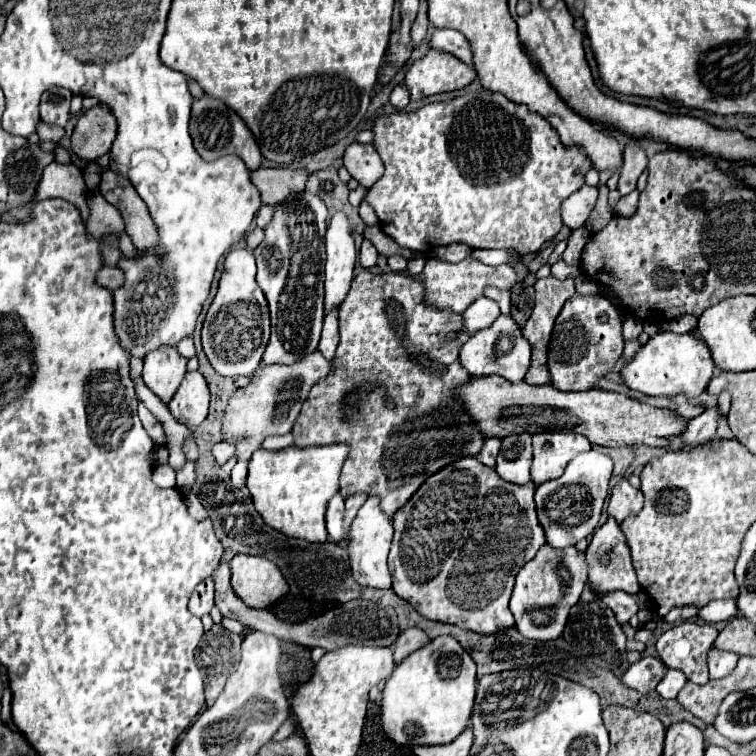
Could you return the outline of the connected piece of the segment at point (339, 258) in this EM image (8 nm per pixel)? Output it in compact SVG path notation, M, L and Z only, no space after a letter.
M337 211L325 233L325 313L341 305L353 279L353 269L357 263L357 249L351 235L349 217Z

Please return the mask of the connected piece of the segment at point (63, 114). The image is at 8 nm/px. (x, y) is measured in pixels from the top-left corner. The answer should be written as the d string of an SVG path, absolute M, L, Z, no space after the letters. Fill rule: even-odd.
M51 87L41 95L39 113L41 119L59 119L59 127L65 127L69 121L69 103L71 103L71 91L63 87Z

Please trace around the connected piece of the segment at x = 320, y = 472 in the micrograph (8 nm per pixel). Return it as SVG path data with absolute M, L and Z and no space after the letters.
M345 443L317 447L291 445L283 451L255 451L249 461L247 489L251 491L255 509L263 515L265 523L289 537L311 543L327 541L325 511L331 495L339 493L339 473L347 453L349 445Z

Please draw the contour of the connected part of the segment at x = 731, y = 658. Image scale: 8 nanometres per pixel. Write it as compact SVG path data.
M711 647L711 651L709 651L709 675L711 675L711 679L721 679L727 673L731 673L737 665L737 659L739 657L731 651L721 651L721 649Z

